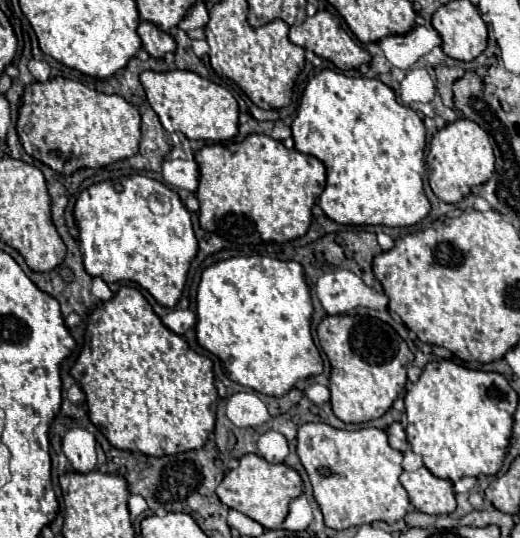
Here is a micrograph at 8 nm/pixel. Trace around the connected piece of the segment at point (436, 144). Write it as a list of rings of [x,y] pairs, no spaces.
[[[455,120],[435,132],[429,154],[427,154],[427,170],[429,170],[429,184],[433,194],[443,202],[459,202],[463,200],[473,186],[485,184],[495,172],[495,156],[489,142],[489,134],[471,120]]]

